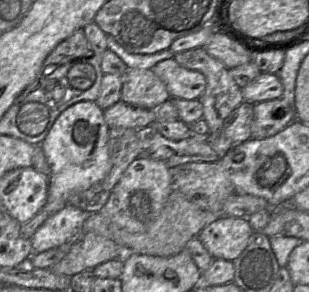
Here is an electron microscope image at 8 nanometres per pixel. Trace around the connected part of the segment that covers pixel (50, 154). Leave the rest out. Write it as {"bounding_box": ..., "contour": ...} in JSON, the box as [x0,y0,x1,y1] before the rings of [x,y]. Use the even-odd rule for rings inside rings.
{"bounding_box":[20,101,111,239],"contour":[[[81,101],[65,109],[55,120],[48,134],[40,144],[42,151],[50,167],[48,177],[47,199],[42,209],[28,222],[21,224],[20,234],[24,238],[31,239],[36,230],[53,214],[67,205],[69,197],[79,191],[86,190],[103,180],[111,169],[111,161],[108,150],[107,126],[103,110],[94,101]]]}

